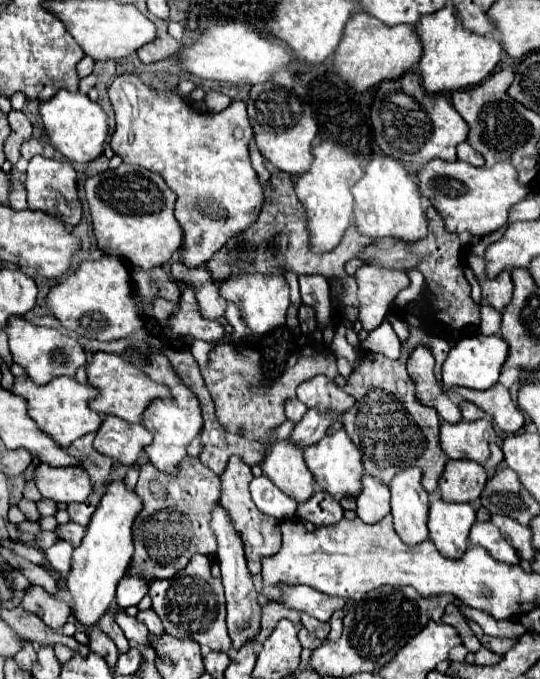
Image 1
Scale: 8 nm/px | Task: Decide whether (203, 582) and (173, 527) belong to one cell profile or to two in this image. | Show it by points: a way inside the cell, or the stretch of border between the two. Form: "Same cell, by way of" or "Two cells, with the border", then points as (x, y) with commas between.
Two cells, with the border (149, 584), (157, 580), (173, 579), (184, 567), (187, 567), (190, 559), (195, 554), (204, 554), (212, 557)

